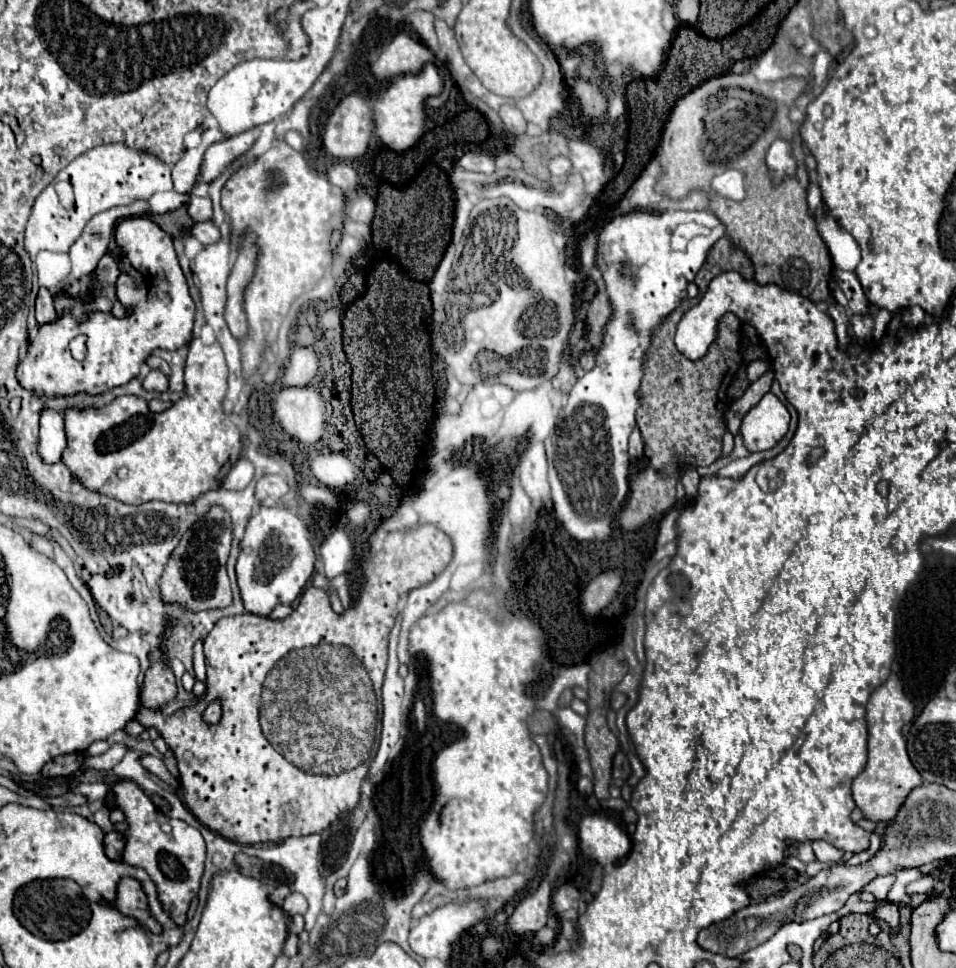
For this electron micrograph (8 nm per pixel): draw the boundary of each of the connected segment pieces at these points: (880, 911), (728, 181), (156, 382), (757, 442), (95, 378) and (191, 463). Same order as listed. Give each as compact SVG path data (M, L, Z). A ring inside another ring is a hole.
M884 901L880 905L876 905L870 915L874 915L876 919L882 919L890 925L892 935L896 935L900 931L900 921L898 921L898 905L894 901Z
M728 169L712 179L712 189L722 197L742 201L746 197L746 177L738 169Z
M152 369L146 377L144 377L144 389L148 391L166 391L168 389L168 377L158 371L158 369Z
M766 393L762 401L752 407L742 419L740 433L748 451L772 449L788 431L790 413L774 393Z
M130 217L118 223L116 227L116 243L124 249L124 257L118 261L122 269L122 279L118 289L118 299L124 307L132 307L130 317L114 319L114 315L106 313L92 313L84 323L70 327L70 315L60 317L54 323L42 325L38 335L30 341L26 357L18 365L18 379L26 389L34 389L36 395L74 395L80 391L88 391L92 395L104 393L112 387L128 383L132 377L138 375L146 357L156 349L178 349L192 339L192 323L194 323L194 301L188 293L188 285L184 273L178 265L178 257L172 245L172 239L150 219L146 217ZM76 335L86 335L86 359L76 361L68 349L68 343Z
M218 343L214 345L200 345L198 349L188 349L188 363L186 363L186 397L178 399L170 409L162 411L162 413L152 413L148 409L147 401L143 398L136 397L134 395L120 395L116 397L112 403L100 407L100 409L78 409L78 407L72 407L72 409L66 409L64 411L64 423L66 423L66 437L68 437L68 447L64 449L62 453L62 463L72 471L72 475L86 487L86 489L92 489L92 491L98 491L100 495L108 495L108 497L114 497L122 503L128 503L128 505L142 505L142 503L148 503L148 501L160 500L168 503L194 503L196 499L200 499L204 493L208 491L214 491L218 487L222 487L222 479L226 477L226 469L232 461L232 453L234 453L234 463L238 459L238 453L242 451L242 441L240 441L240 431L232 425L232 421L222 413L222 399L226 395L226 389L228 389L228 367L226 367L226 361L224 361L224 353L220 349Z

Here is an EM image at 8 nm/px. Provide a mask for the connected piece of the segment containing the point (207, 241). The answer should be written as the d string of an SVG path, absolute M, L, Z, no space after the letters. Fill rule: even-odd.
M204 221L204 223L196 223L192 227L192 235L204 243L204 245L212 245L220 241L220 229L212 223L212 221Z

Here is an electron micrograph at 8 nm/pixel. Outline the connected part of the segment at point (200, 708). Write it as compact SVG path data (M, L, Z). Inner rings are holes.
M420 525L418 529L410 529L406 533L394 533L388 535L382 553L370 557L362 563L364 571L364 587L358 603L344 611L344 615L336 615L330 607L328 595L316 587L308 587L298 603L298 607L286 617L286 619L270 619L260 615L234 615L234 617L222 617L208 639L204 641L204 655L206 655L206 697L194 707L186 707L176 711L172 717L164 715L156 709L140 707L136 713L136 721L146 727L156 727L158 733L164 737L168 747L174 751L178 759L180 769L180 783L184 789L184 803L188 809L198 817L202 825L208 829L220 833L222 837L236 841L236 843L282 843L288 837L304 837L322 833L332 823L336 823L342 815L350 813L360 797L360 783L368 775L368 765L362 765L360 769L352 769L348 773L340 773L334 777L326 775L308 775L300 769L296 769L292 763L288 763L262 735L260 723L258 723L258 703L260 703L260 691L264 677L274 667L276 661L280 661L288 651L302 649L310 645L334 643L334 645L346 645L352 649L352 653L362 661L366 667L376 693L382 689L386 661L388 661L388 635L392 631L392 625L398 615L398 599L406 595L408 591L422 587L430 583L438 573L444 571L444 567L452 559L452 543L446 533L440 533L434 525ZM210 701L220 701L222 705L222 719L216 725L208 725L202 719L204 709L210 705Z

